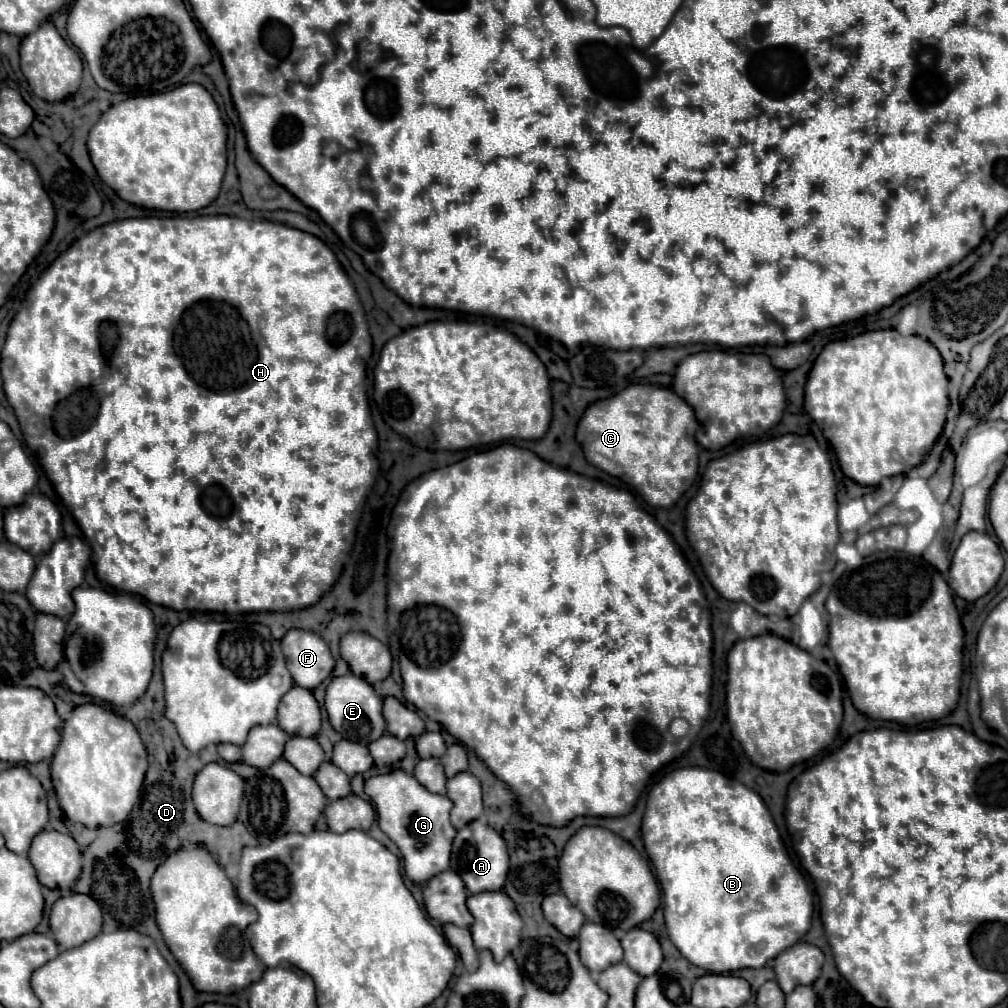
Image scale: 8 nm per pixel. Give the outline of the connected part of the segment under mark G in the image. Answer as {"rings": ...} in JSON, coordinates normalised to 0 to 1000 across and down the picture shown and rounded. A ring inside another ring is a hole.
{"rings":[[[390,764],[386,768],[366,772],[362,776],[362,788],[372,796],[378,823],[394,837],[400,849],[402,869],[406,873],[418,877],[445,861],[451,821],[445,815],[445,806],[449,798],[443,790],[424,786],[424,782],[420,782],[412,774],[412,770],[400,764]]]}

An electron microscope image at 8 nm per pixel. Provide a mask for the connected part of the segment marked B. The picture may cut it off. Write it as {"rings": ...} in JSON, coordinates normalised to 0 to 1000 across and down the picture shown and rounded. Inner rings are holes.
{"rings":[[[693,760],[666,766],[646,782],[636,823],[658,883],[662,927],[686,956],[705,966],[757,960],[805,921],[807,889],[803,877],[785,855],[755,790],[731,774]]]}

